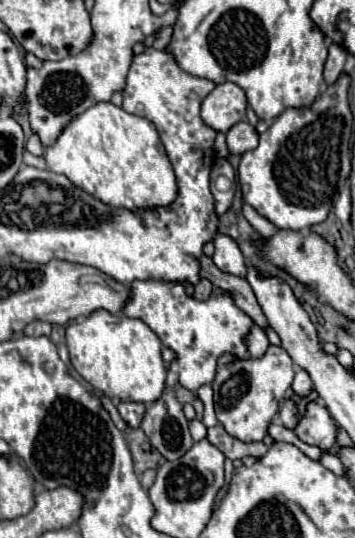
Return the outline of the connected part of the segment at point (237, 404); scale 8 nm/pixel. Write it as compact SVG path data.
M269 345L259 359L239 359L235 355L221 355L217 363L217 375L211 383L215 391L215 413L219 423L229 435L249 443L261 441L267 435L267 425L279 411L277 397L285 397L293 381L293 363L283 347Z

